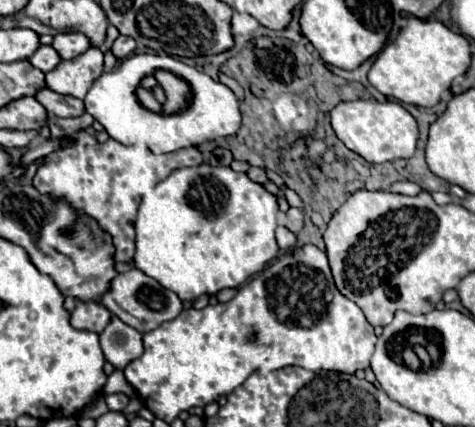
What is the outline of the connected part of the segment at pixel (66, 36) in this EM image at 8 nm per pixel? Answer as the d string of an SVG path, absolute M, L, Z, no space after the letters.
M58 32L52 40L52 48L60 54L60 58L68 60L68 58L74 58L78 54L82 54L84 50L90 48L88 44L88 38L80 32Z

